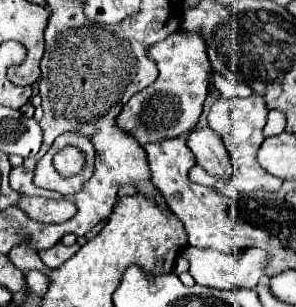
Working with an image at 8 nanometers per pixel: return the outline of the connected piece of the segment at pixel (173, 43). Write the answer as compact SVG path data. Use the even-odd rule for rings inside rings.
M178 31L164 41L148 49L148 55L158 63L158 79L136 93L122 109L118 123L122 129L132 133L140 145L160 141L168 137L188 135L202 113L204 99L208 95L208 73L210 61L206 55L206 43L200 31Z

